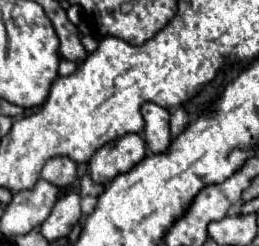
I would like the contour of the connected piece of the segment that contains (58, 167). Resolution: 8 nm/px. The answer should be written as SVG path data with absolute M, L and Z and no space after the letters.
M66 156L50 158L42 168L42 178L60 188L66 188L76 180L76 162Z

